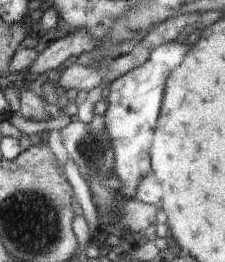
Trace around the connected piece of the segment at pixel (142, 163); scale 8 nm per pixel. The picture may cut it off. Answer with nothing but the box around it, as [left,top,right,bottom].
[103,41,189,199]

